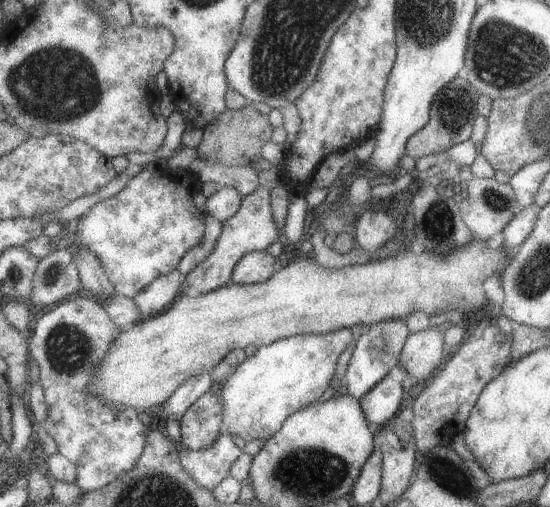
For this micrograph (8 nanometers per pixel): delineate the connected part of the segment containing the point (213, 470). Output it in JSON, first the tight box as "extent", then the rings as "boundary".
{"extent":[180,431,243,490],"boundary":[[[224,431],[210,448],[190,450],[188,447],[182,447],[180,458],[182,466],[197,482],[214,490],[230,476],[231,466],[239,460],[241,454],[243,452],[233,442],[231,434]]]}

